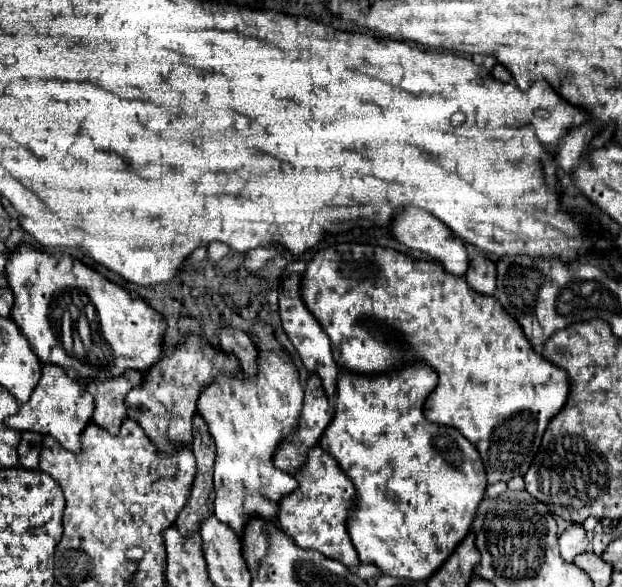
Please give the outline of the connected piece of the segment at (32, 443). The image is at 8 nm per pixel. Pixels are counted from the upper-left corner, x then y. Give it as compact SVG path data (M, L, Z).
M33 432L23 434L21 444L19 444L19 464L23 468L37 470L39 468L39 452L41 452L41 446L43 446L43 436L33 434Z

